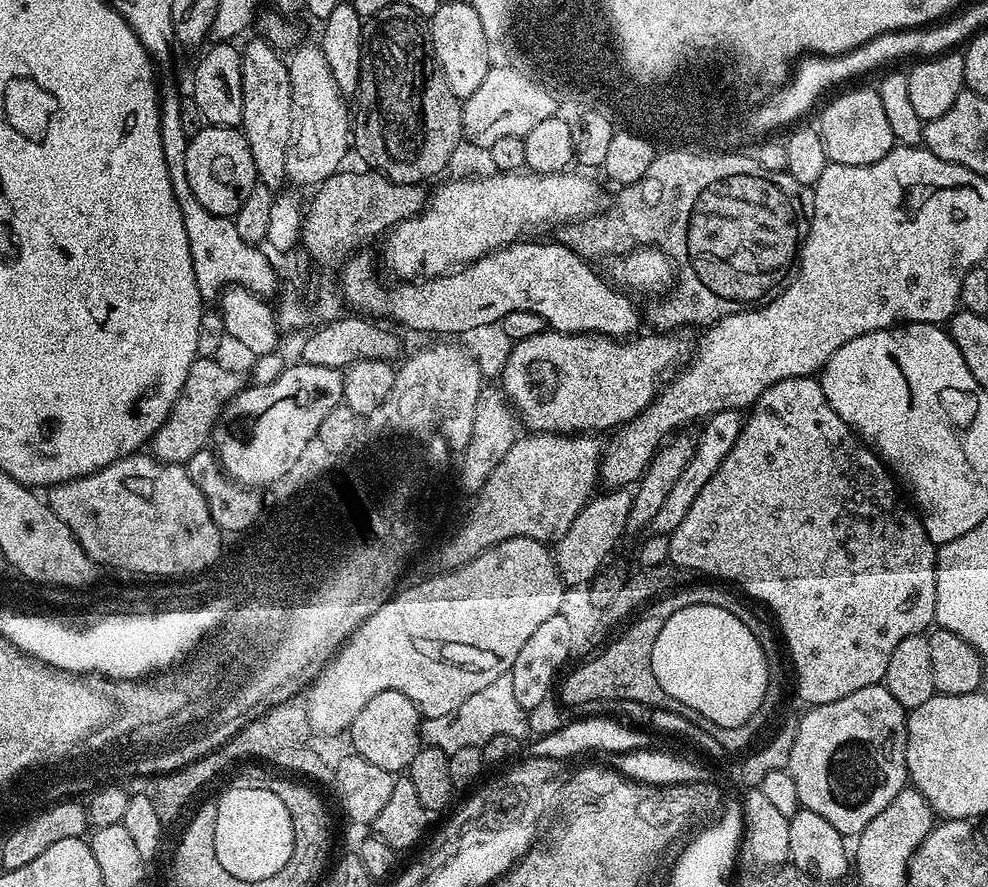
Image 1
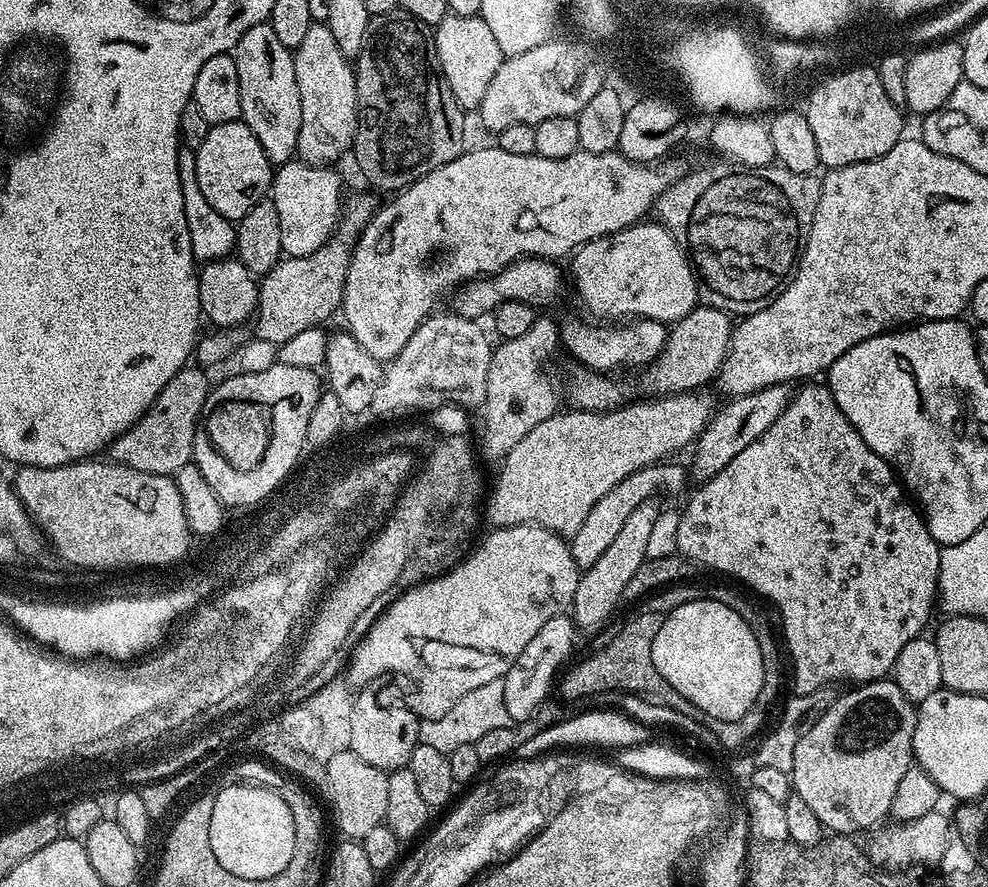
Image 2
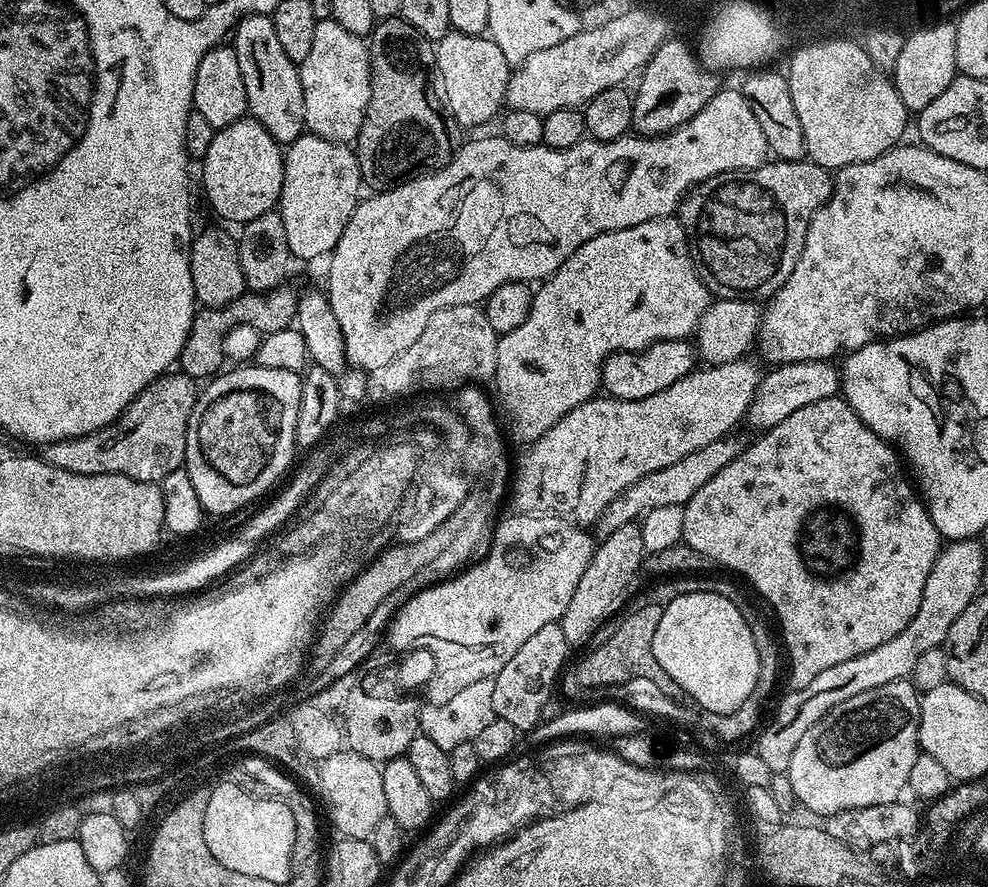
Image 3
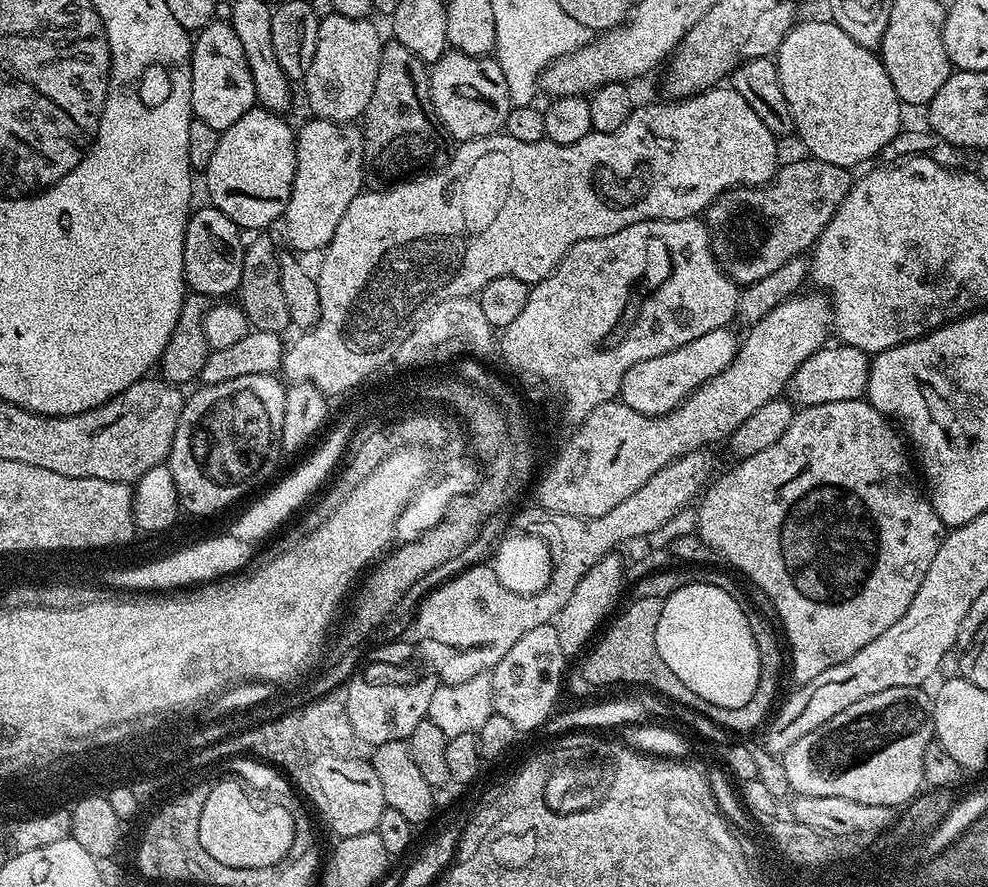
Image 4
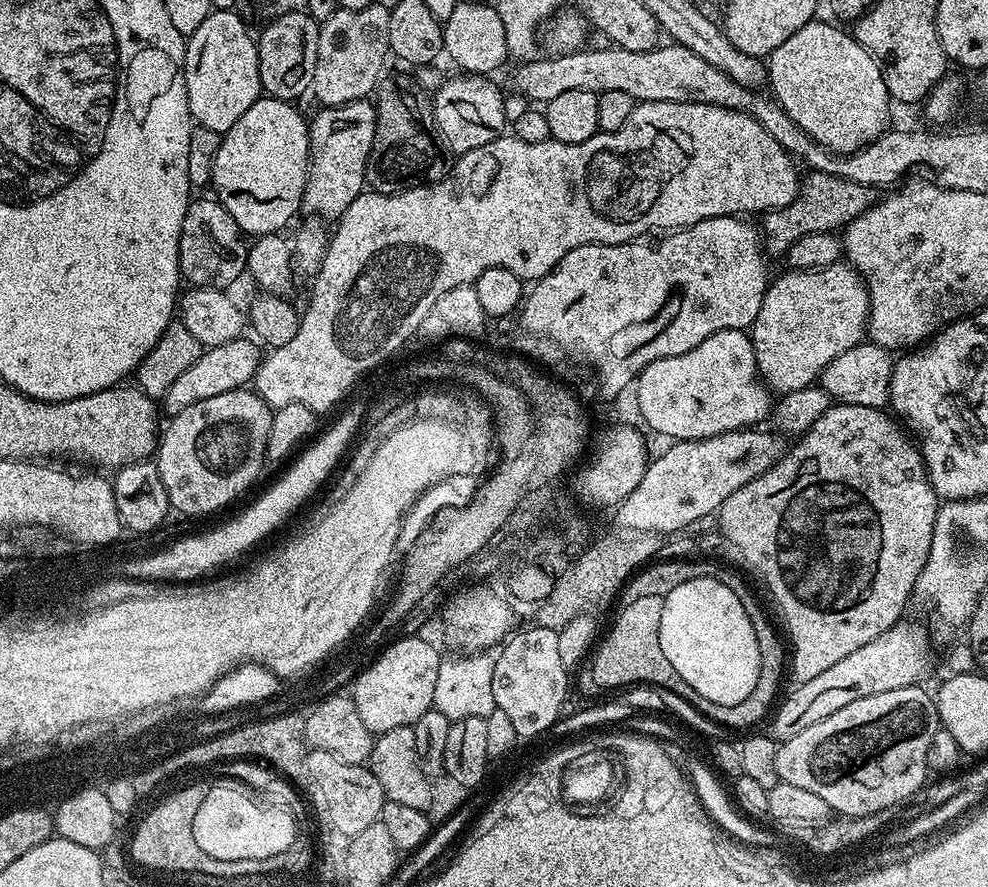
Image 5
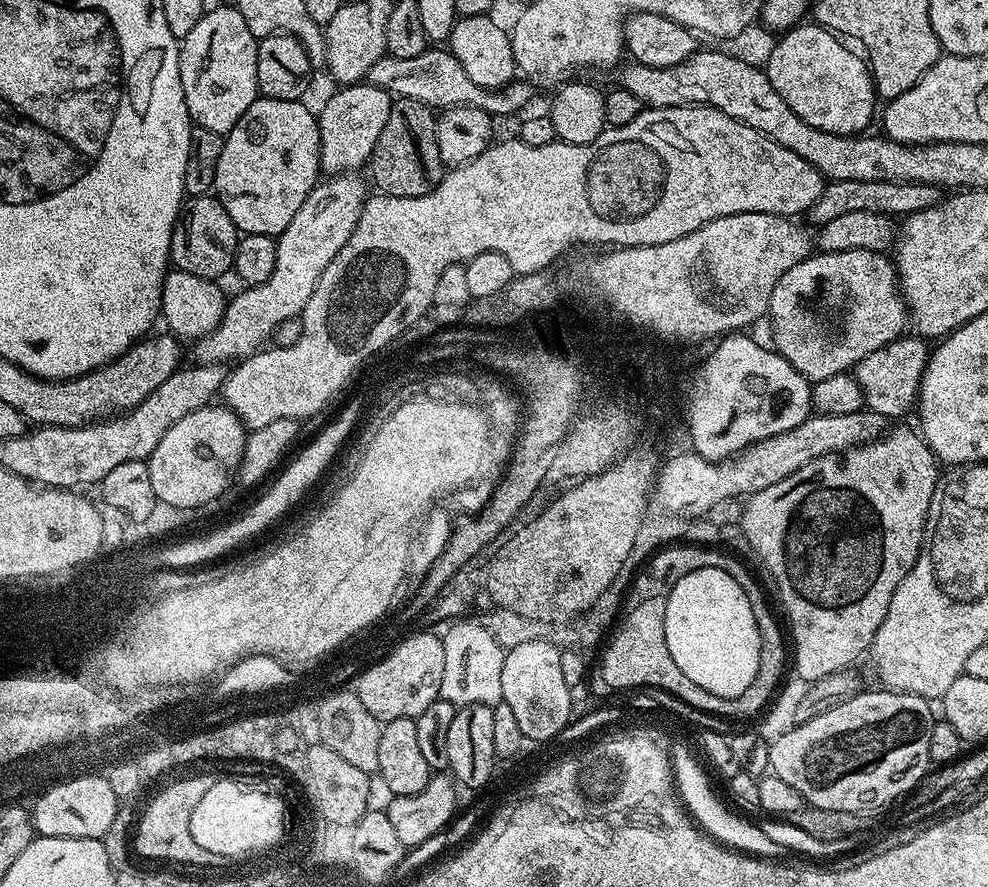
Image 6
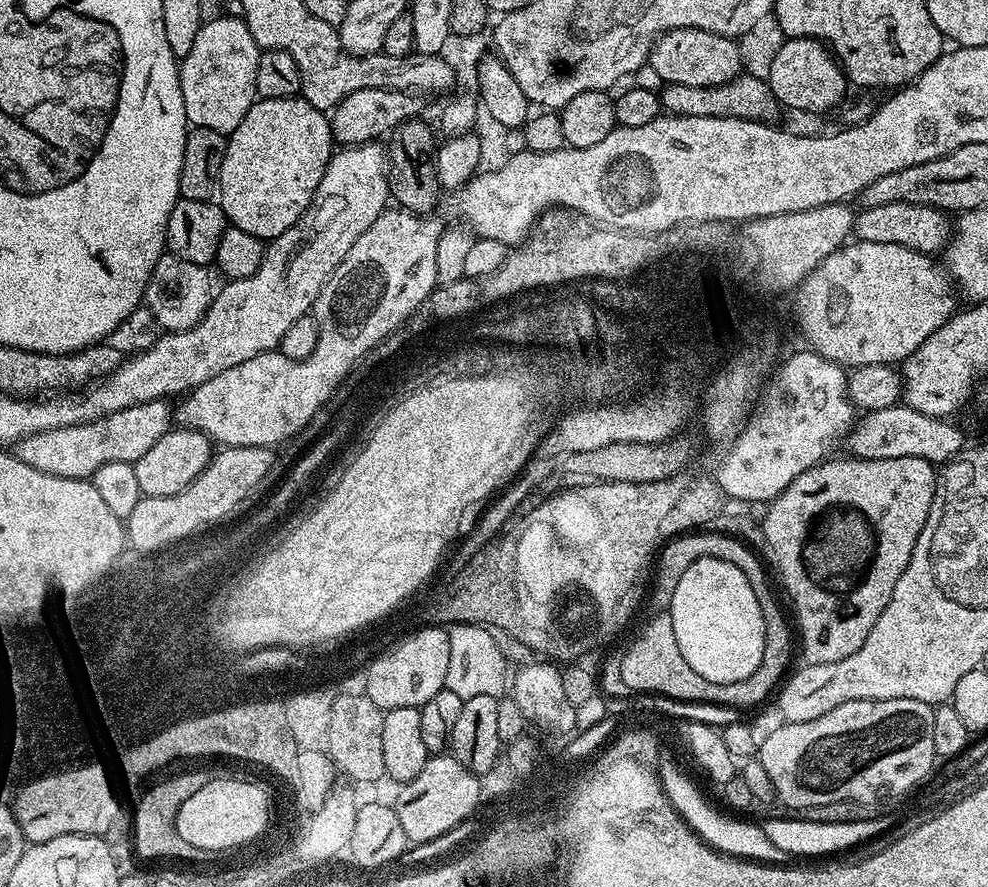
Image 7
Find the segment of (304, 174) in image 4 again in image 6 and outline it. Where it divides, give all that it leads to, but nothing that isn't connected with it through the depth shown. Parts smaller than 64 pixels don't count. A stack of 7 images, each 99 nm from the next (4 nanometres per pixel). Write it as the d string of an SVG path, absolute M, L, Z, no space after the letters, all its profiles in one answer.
M367 82L340 86L337 92L318 108L320 121L320 171L324 174L352 174L369 163L372 151L378 142L378 134L382 134L382 126L386 126L386 118L390 118L393 97L386 90Z

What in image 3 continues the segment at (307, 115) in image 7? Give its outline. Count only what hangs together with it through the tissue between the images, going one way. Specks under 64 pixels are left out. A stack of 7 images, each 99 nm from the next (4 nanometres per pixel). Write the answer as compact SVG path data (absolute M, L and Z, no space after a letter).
M245 118L219 129L202 161L204 192L212 208L224 220L237 220L243 226L258 214L273 211L279 205L284 177L284 152L262 122Z

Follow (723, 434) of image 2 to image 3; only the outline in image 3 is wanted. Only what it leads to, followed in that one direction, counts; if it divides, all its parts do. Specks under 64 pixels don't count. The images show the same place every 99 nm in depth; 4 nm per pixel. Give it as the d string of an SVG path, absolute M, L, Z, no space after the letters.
M827 360L790 362L789 364L778 364L769 367L763 373L758 390L750 402L746 424L756 428L755 430L773 428L778 426L778 422L790 418L790 414L794 414L794 410L802 410L802 406L822 402L822 398L830 398L839 392L840 369L835 363Z

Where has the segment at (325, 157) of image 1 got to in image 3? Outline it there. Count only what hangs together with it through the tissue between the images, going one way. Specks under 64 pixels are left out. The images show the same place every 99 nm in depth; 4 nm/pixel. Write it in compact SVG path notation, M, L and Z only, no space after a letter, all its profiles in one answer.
M317 20L310 54L299 64L302 96L305 99L305 129L326 142L351 145L362 130L364 111L370 102L370 58L365 37L350 34L350 30L338 26L336 20Z

